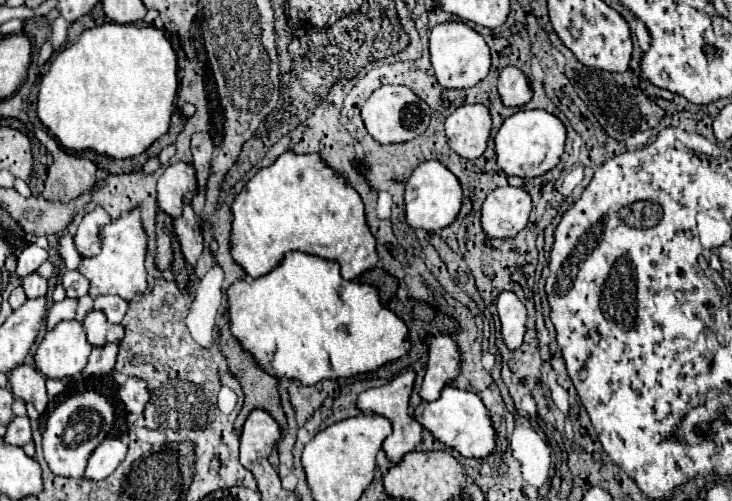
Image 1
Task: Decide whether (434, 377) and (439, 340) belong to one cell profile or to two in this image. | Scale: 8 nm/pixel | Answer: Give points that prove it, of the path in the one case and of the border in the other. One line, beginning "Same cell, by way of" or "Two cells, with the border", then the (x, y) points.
Same cell, by way of (433, 359)

